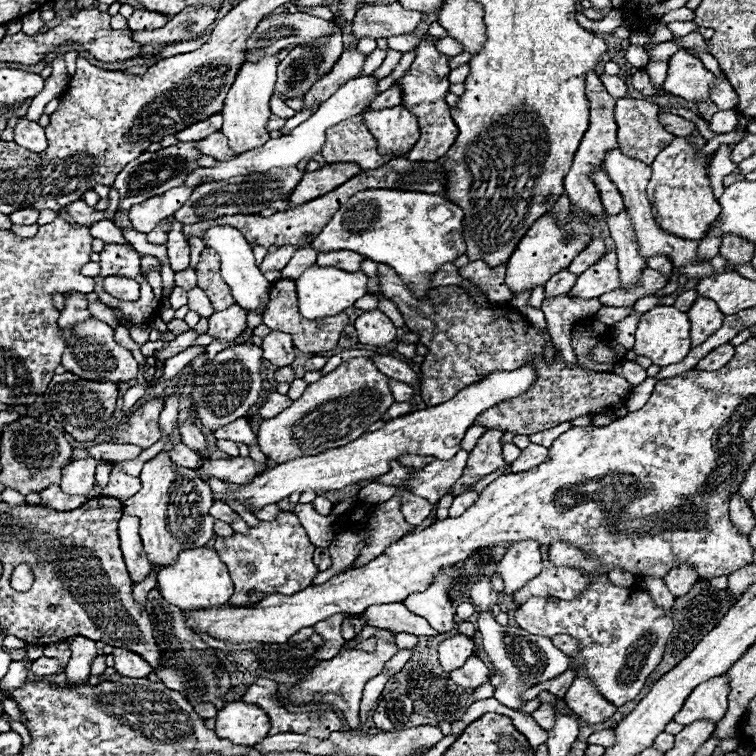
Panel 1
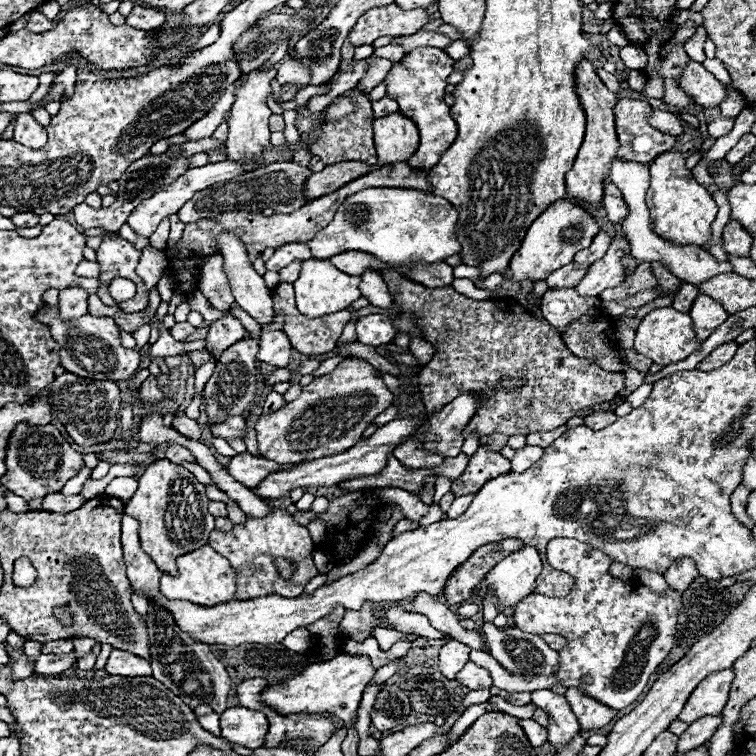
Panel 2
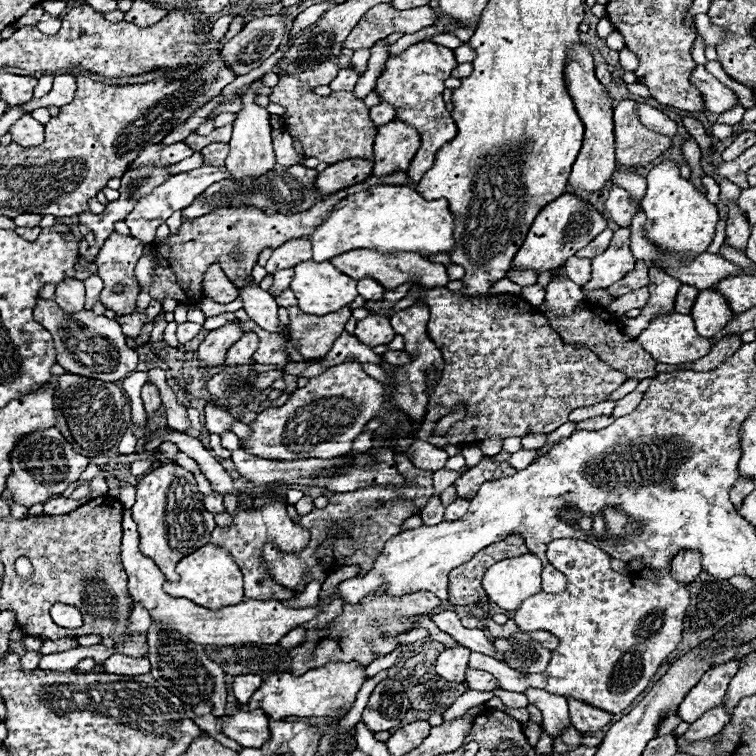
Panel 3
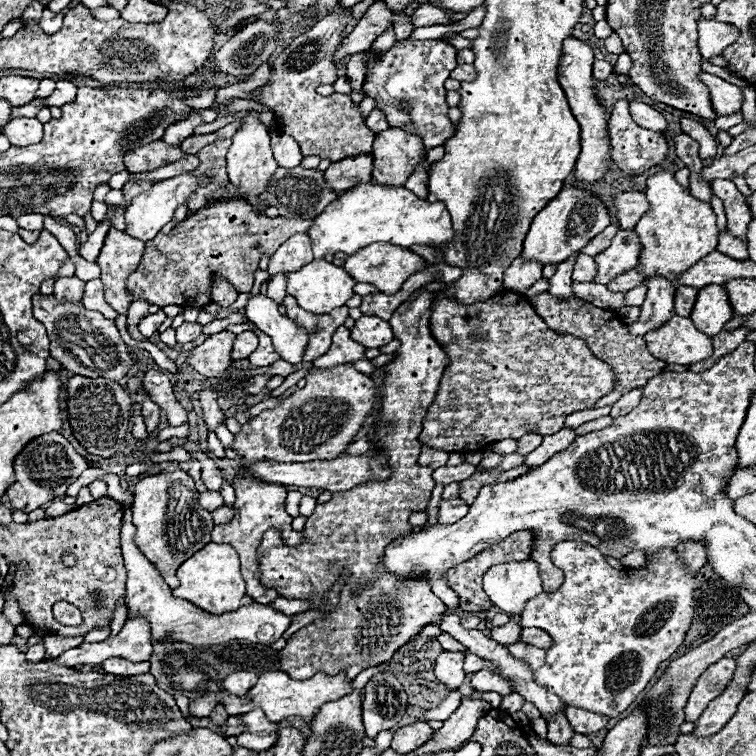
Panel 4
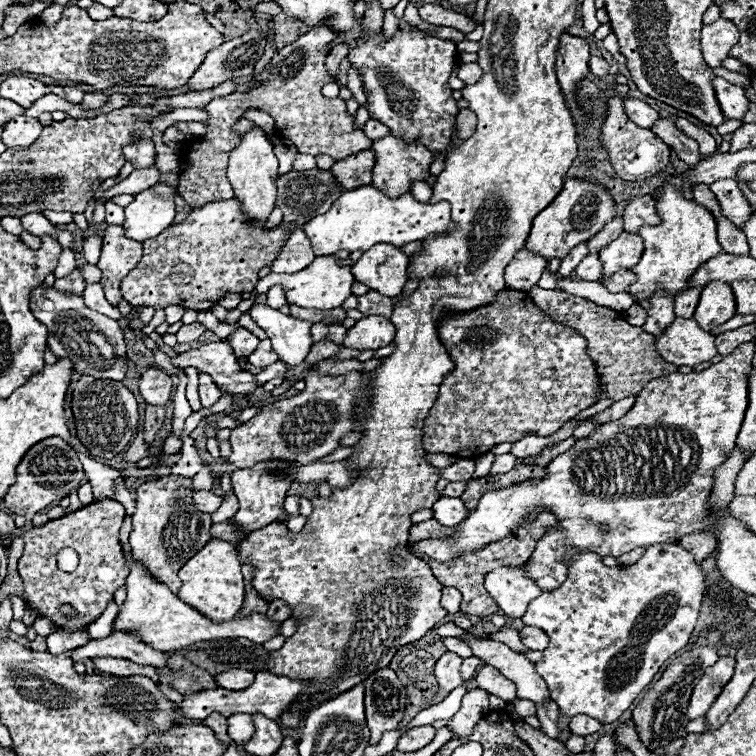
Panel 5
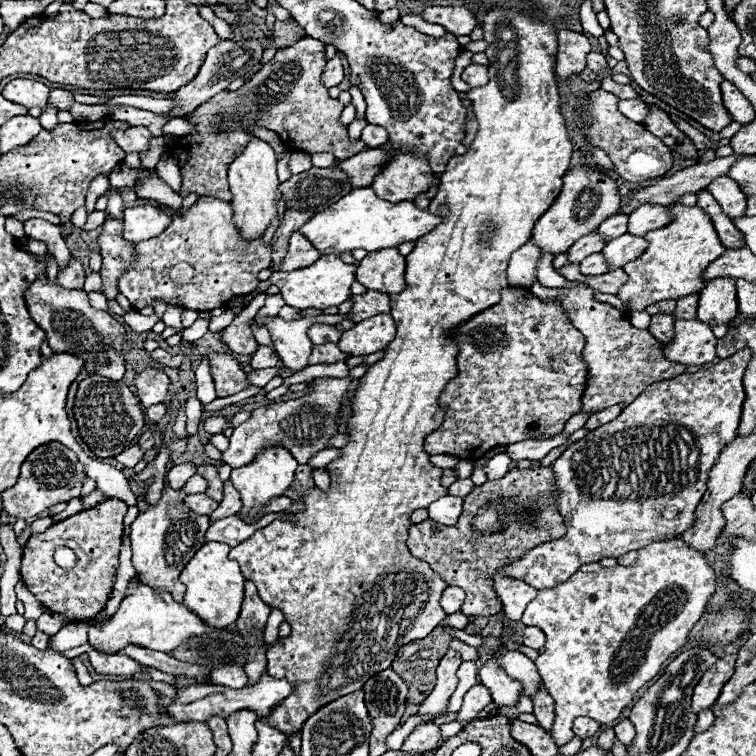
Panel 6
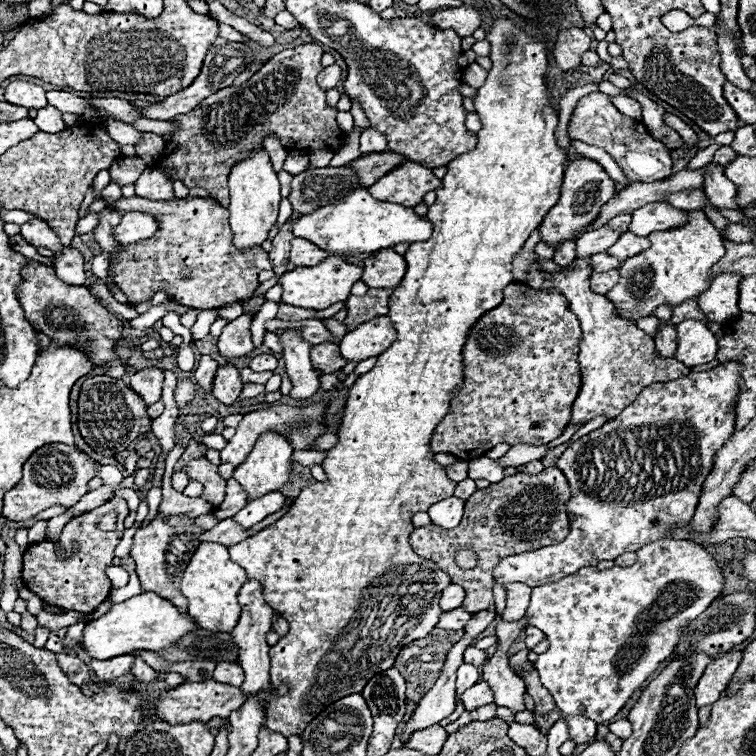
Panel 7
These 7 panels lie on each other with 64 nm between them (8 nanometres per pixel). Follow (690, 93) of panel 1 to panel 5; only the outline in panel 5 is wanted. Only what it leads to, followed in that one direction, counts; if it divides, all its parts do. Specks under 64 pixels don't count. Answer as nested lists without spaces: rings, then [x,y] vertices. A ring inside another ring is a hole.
[[[714,78],[714,90],[726,118],[744,120],[744,114],[748,112],[748,104],[750,104],[748,98],[744,96],[744,90],[740,86],[730,84],[724,78]]]

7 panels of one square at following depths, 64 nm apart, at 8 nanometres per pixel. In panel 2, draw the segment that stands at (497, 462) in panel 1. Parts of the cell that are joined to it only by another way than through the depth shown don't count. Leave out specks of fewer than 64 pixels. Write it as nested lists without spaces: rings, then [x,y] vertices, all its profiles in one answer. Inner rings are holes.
[[[480,446],[478,452],[470,458],[470,464],[464,470],[464,474],[452,482],[452,492],[456,496],[476,494],[476,490],[480,490],[484,482],[496,476],[504,476],[508,472],[510,472],[510,460],[502,458],[500,452],[490,452],[488,448]]]

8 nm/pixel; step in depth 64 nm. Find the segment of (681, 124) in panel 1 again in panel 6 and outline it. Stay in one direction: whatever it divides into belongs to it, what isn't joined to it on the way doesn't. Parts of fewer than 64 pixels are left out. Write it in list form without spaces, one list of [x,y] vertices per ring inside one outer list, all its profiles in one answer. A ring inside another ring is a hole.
[[[632,98],[632,100],[620,100],[618,102],[618,108],[620,108],[620,112],[626,116],[626,118],[630,118],[630,120],[634,120],[634,122],[644,122],[644,118],[646,118],[646,104],[640,100],[640,98]]]

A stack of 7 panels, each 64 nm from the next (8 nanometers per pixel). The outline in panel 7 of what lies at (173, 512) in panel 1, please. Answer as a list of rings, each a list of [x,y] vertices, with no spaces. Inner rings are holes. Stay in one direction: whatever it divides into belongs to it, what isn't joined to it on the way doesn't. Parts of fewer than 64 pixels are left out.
[[[156,516],[148,526],[138,526],[132,544],[132,558],[136,562],[136,574],[144,592],[156,592],[170,600],[182,614],[188,610],[188,600],[180,592],[180,580],[184,566],[188,566],[190,556],[200,544],[200,534],[204,530],[194,524],[194,518],[160,518]]]

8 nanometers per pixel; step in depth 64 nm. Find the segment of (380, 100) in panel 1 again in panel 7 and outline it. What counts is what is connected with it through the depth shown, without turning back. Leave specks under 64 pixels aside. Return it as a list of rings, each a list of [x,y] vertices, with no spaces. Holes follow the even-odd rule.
[[[368,128],[362,136],[360,136],[360,154],[378,154],[378,152],[386,152],[388,146],[386,146],[386,138],[374,130],[374,128]]]

